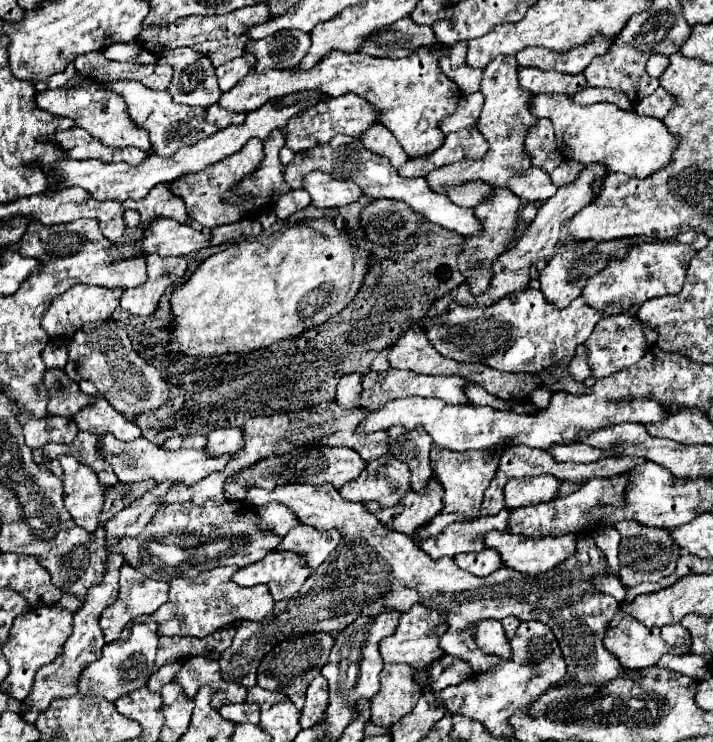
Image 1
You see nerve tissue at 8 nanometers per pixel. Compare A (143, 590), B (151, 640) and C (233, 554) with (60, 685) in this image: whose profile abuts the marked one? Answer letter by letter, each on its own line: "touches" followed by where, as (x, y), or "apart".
A: touches (109, 605)
B: touches (87, 664)
C: touches (118, 552)

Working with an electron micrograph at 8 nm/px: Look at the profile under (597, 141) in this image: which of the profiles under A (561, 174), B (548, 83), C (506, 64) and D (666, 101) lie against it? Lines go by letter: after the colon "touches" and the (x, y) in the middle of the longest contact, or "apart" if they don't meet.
A: touches (575, 161)
B: touches (551, 93)
C: touches (531, 110)
D: touches (646, 115)

